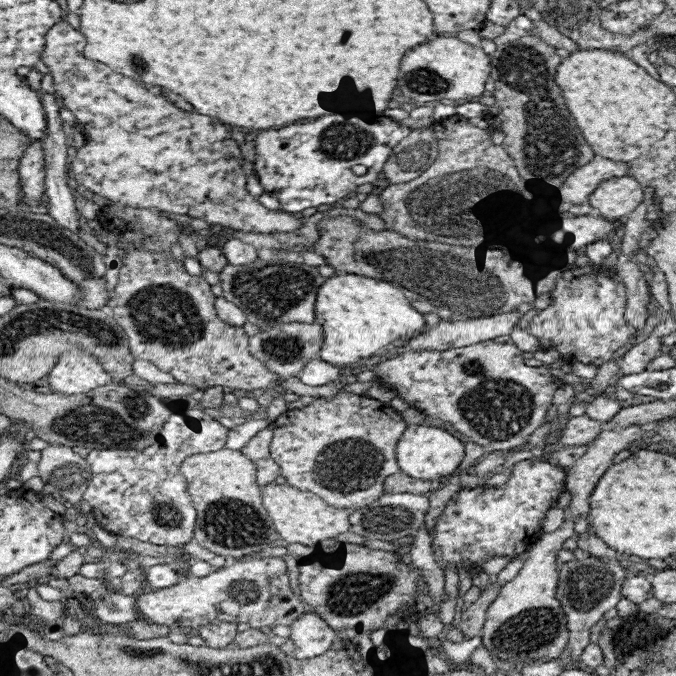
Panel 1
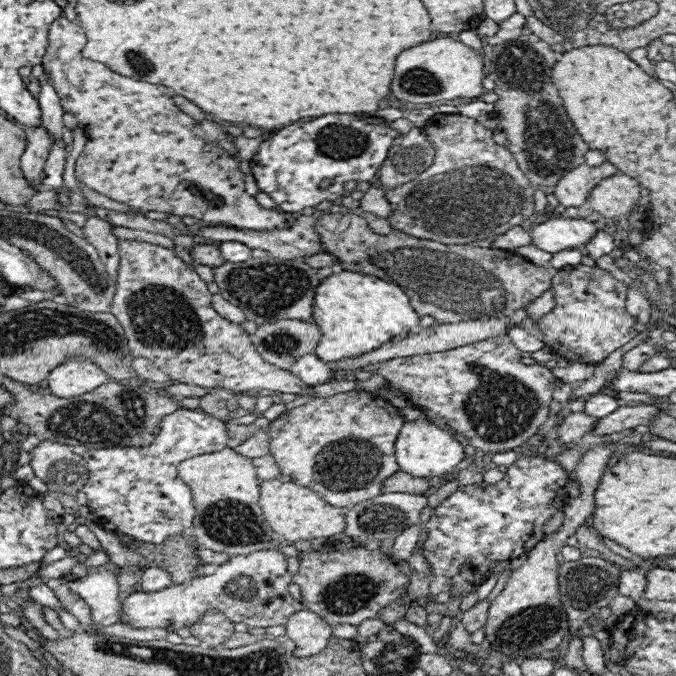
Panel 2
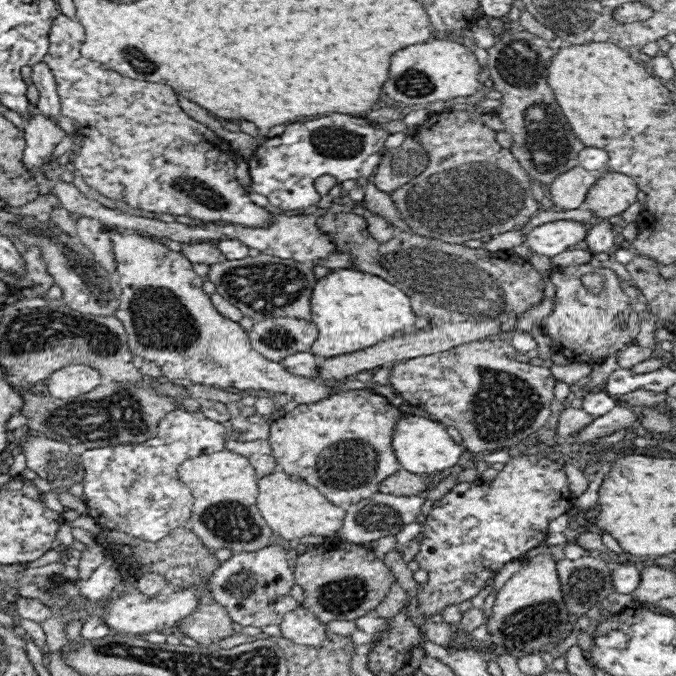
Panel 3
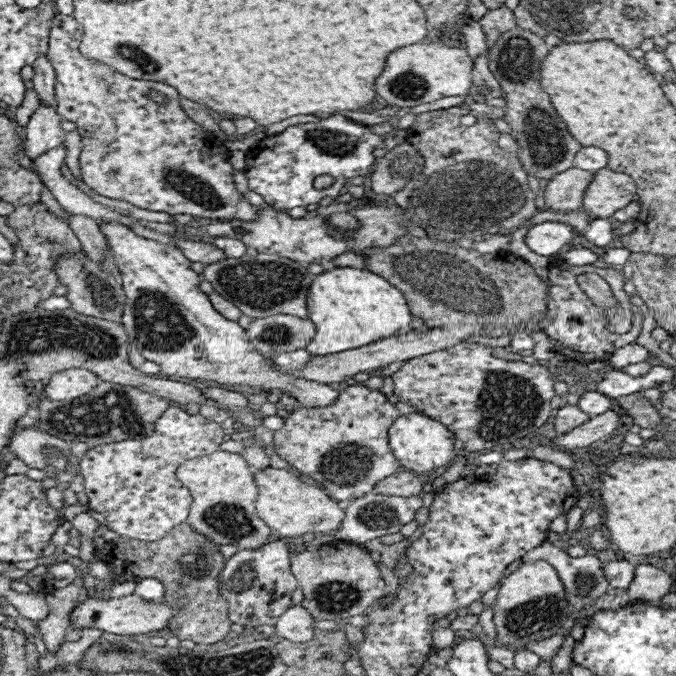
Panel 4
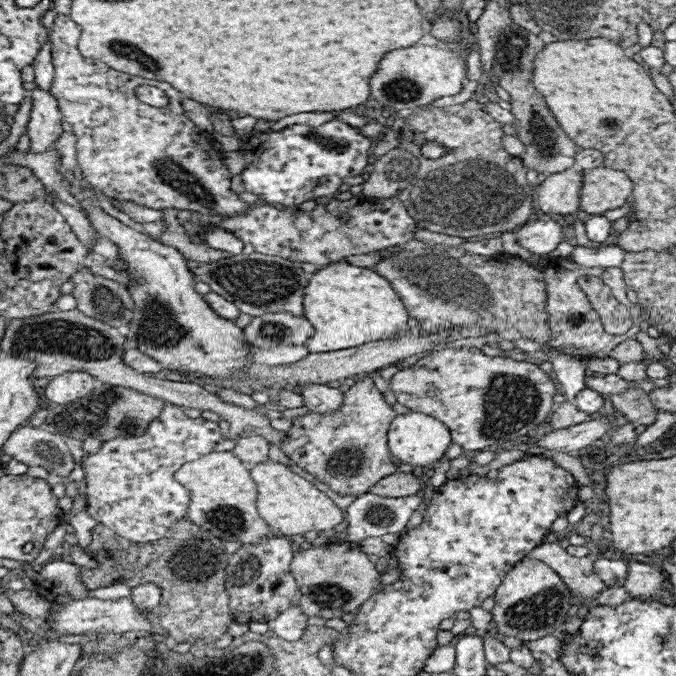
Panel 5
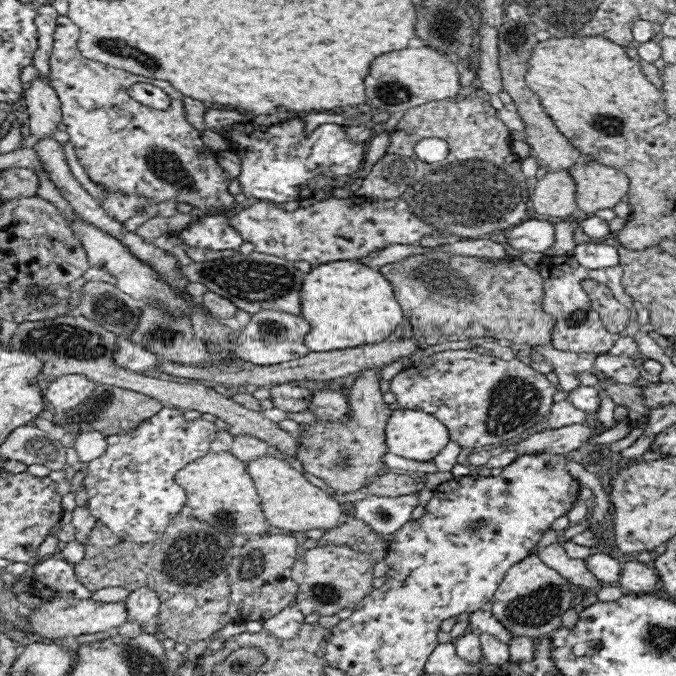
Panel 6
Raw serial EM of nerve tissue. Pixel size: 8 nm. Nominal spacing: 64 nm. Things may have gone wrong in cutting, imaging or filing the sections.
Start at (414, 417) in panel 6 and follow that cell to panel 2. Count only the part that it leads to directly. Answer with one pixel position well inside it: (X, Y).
(424, 450)

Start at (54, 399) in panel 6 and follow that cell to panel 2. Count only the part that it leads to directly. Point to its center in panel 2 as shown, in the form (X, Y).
(76, 376)

